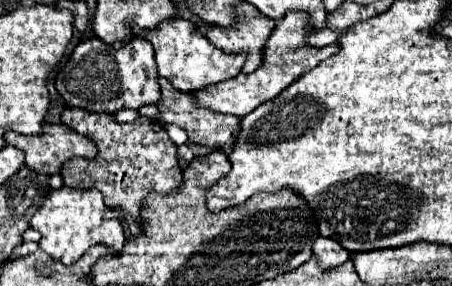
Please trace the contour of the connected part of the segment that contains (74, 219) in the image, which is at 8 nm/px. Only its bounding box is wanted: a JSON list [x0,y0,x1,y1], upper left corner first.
[30,186,126,264]

